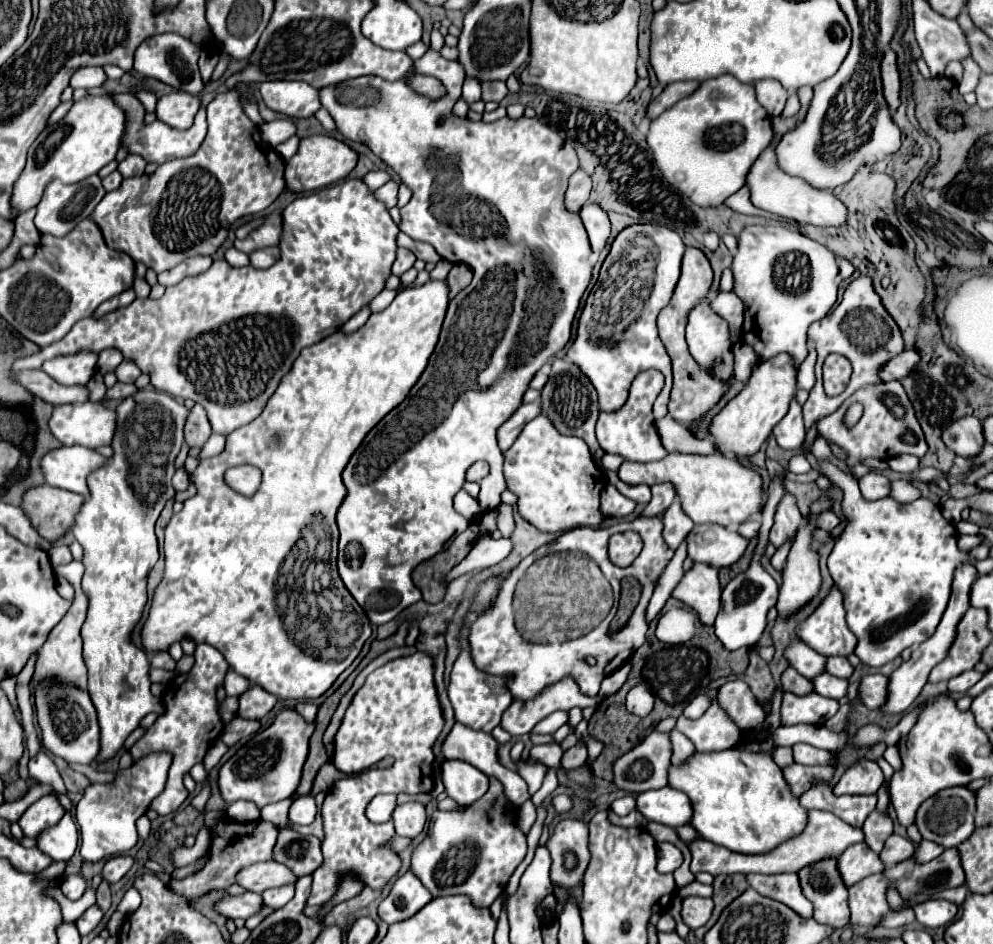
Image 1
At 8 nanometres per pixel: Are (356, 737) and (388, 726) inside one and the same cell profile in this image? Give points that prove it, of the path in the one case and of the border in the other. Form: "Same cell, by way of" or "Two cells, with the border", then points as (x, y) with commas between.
Same cell, by way of (364, 733), (375, 738)

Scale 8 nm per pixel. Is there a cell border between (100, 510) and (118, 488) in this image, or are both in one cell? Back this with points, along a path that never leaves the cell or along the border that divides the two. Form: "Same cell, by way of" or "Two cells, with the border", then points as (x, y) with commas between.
Same cell, by way of (121, 508)

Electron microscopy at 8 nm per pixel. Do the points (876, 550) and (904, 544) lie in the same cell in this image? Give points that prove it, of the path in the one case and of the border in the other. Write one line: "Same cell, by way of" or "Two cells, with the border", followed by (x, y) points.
Same cell, by way of (887, 547)

